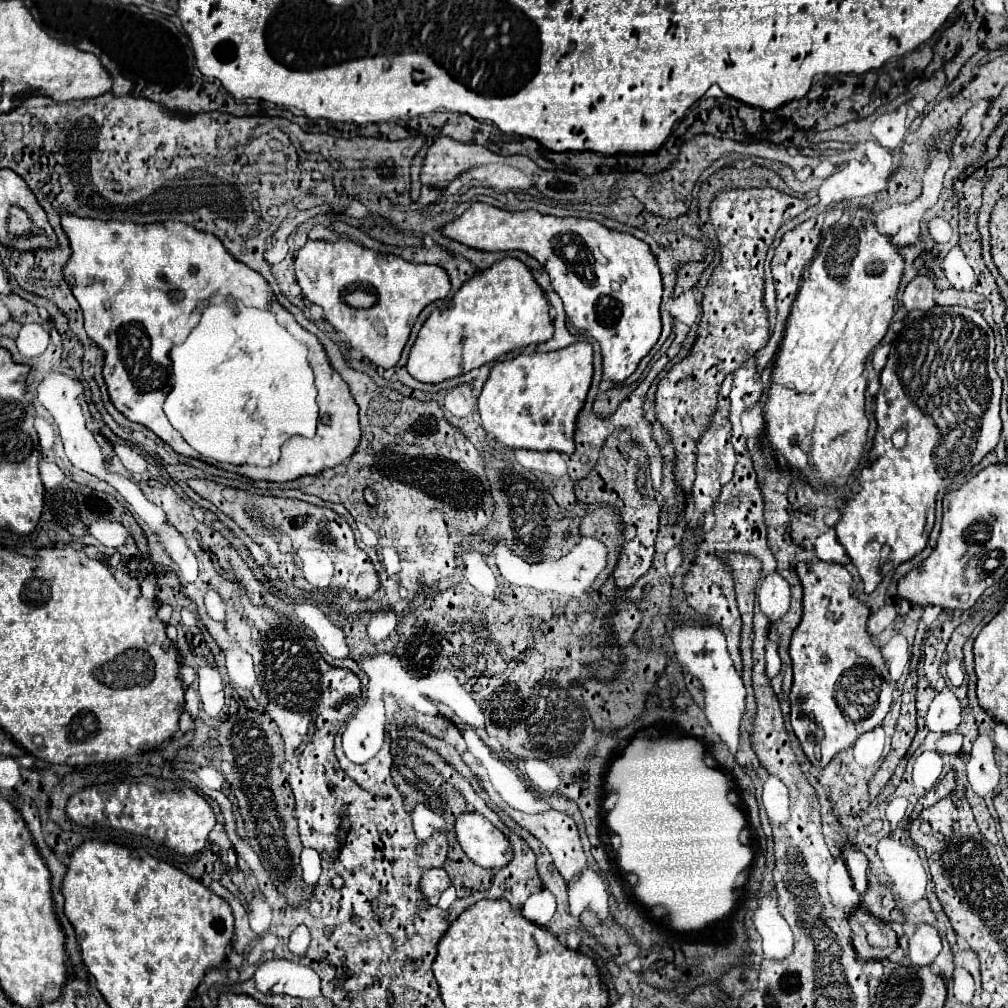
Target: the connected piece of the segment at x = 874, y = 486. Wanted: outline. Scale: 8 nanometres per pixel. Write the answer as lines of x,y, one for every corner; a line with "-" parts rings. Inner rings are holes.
935,306
929,312
911,312
905,316
903,320
903,330
895,336
893,344
891,344
891,352
889,352
889,360
881,372
881,388
877,392
877,410
875,410
875,418
877,418
877,434
873,440
873,448
869,452
869,464
861,470
861,490
845,504
839,522
835,524
835,534
837,540
843,544
843,548
847,550
851,562
857,566
859,576
863,578
865,584
865,592
871,594
877,584
883,580
885,574
889,574
891,570
895,570
899,564
915,558
929,540
929,534
933,530
935,524
935,496
941,488
955,484
955,482
963,482
967,478
967,474
971,472
971,468
975,464
979,464
999,442
999,434
1001,434
1001,420
999,420
999,402
1001,402
1001,378
995,372
993,366
995,360
995,336
991,326
985,322
985,318
981,316
981,312
977,310
969,310
969,308
961,308
961,306
-
897,430
905,430
907,432
907,444
897,450
891,442
891,434

